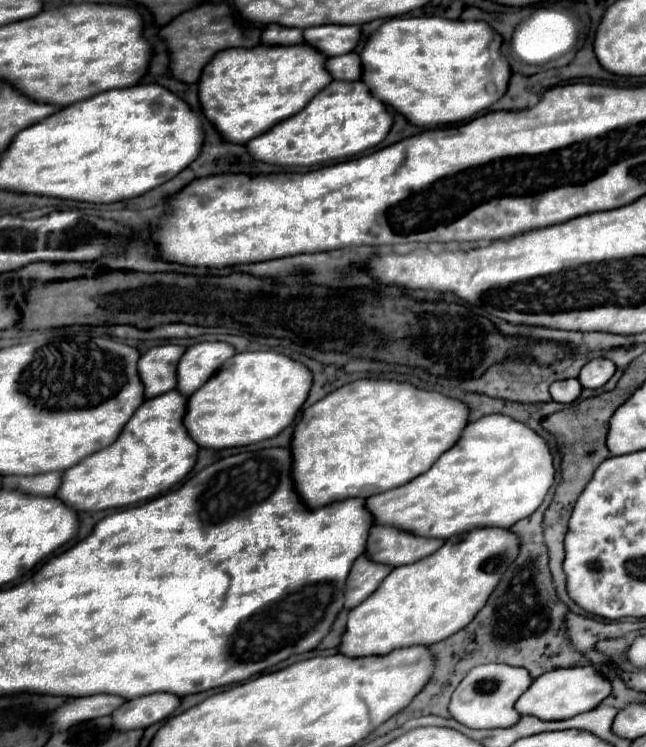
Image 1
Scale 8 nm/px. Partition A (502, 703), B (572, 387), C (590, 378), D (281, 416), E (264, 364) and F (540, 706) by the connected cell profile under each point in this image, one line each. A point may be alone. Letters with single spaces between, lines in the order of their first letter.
A
B
C
D E
F

